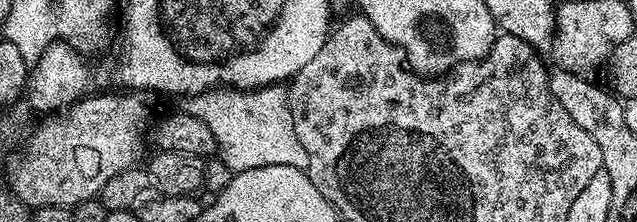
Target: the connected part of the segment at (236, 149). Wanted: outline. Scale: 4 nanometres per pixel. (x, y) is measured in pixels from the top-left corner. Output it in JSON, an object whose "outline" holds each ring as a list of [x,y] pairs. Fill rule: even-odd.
{"outline":[[[283,84],[270,85],[262,89],[245,91],[231,87],[217,87],[206,93],[198,93],[187,98],[182,105],[183,112],[194,115],[194,119],[202,119],[214,137],[218,146],[218,157],[230,167],[233,174],[250,171],[254,167],[274,167],[275,165],[289,165],[307,170],[310,155],[306,155],[306,147],[298,143],[298,131],[294,131],[292,109],[288,105],[288,91]]]}

